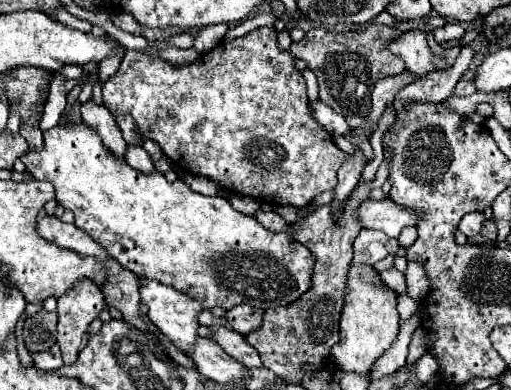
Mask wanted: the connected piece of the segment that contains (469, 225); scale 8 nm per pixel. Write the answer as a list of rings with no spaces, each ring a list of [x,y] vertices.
[[[470,212],[470,214],[466,214],[466,216],[462,218],[458,230],[464,232],[468,238],[470,238],[470,236],[476,236],[476,234],[480,234],[480,230],[482,230],[482,226],[484,226],[484,220],[486,220],[486,218],[484,218],[482,212]]]

